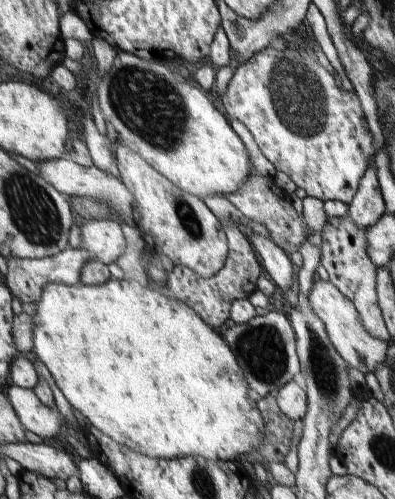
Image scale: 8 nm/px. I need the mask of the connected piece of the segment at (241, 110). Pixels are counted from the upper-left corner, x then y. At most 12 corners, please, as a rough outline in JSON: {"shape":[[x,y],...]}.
{"shape":[[310,44],[268,46],[221,94],[308,197],[356,198],[379,150]]}

